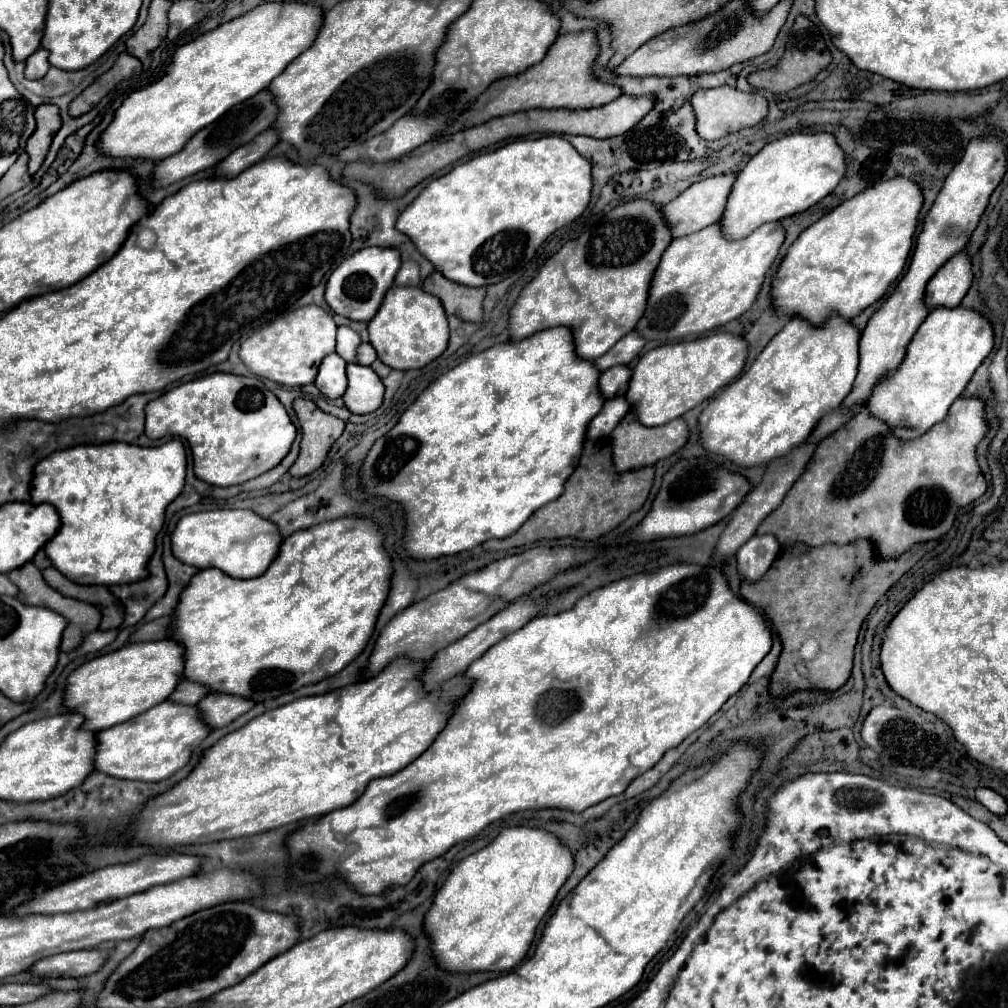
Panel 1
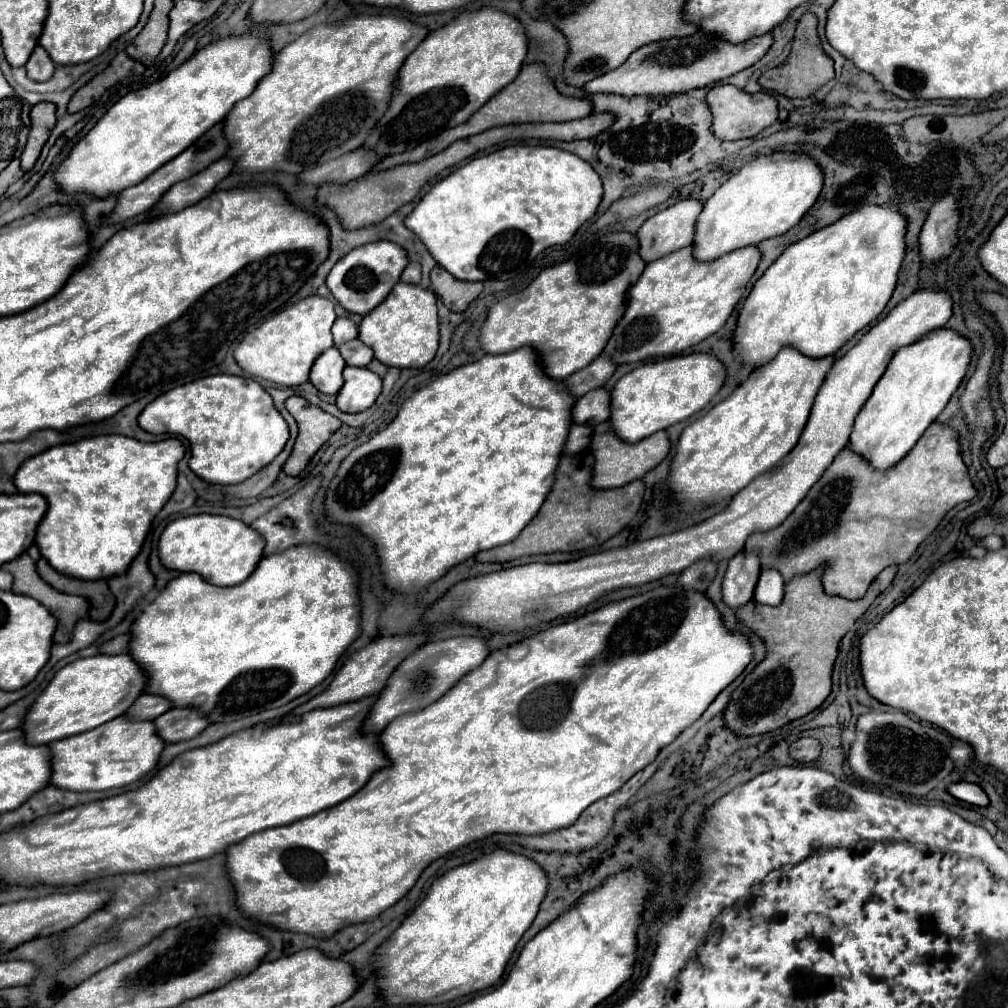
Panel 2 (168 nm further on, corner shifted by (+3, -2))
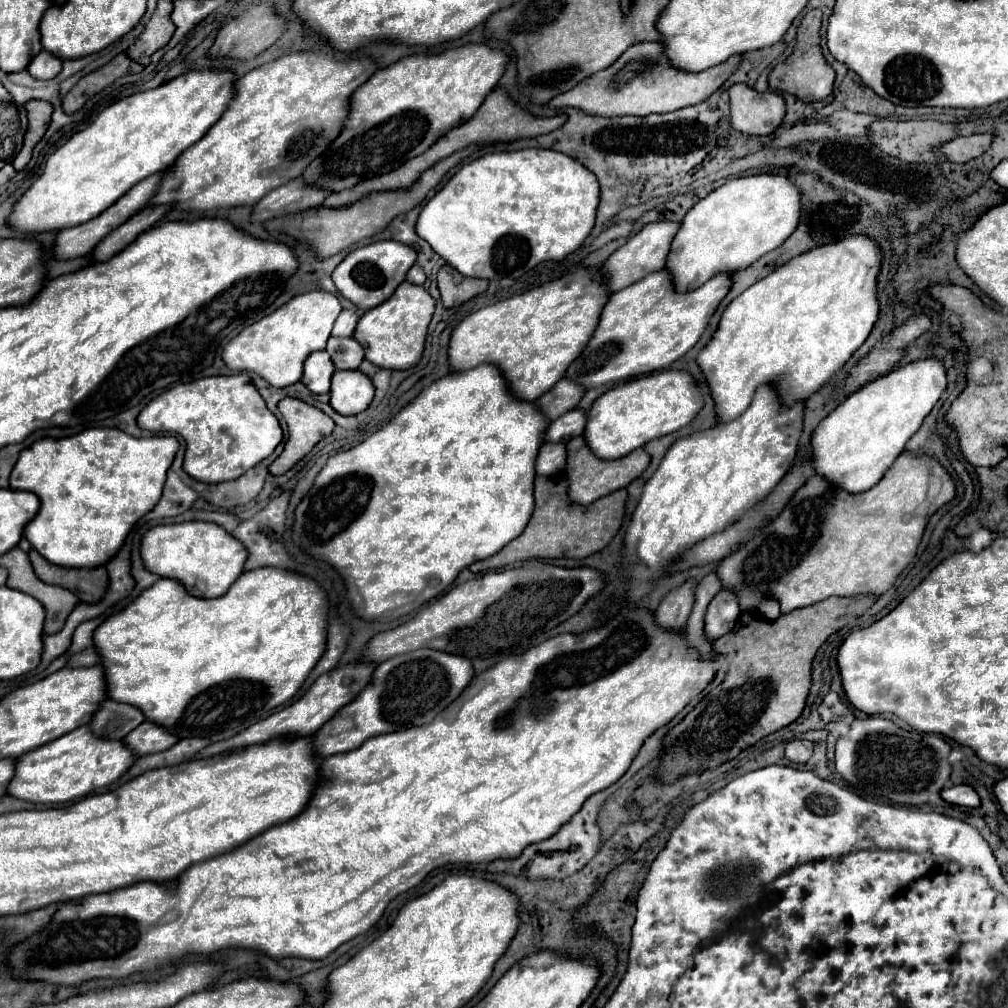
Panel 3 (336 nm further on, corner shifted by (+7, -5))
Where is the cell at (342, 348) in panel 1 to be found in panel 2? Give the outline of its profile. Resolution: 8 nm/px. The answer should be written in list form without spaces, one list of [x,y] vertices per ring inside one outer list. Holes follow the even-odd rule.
[[[337,318],[333,324],[333,340],[335,344],[343,344],[345,340],[357,338],[357,324],[351,318]]]

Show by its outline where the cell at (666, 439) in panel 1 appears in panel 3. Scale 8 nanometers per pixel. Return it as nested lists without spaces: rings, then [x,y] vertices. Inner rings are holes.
[[[573,437],[569,443],[567,443],[567,479],[569,479],[569,497],[575,501],[575,503],[581,503],[581,505],[589,505],[593,501],[597,501],[599,497],[605,497],[621,487],[627,487],[633,479],[637,479],[649,465],[651,461],[651,455],[645,451],[645,447],[641,449],[635,449],[631,451],[629,455],[625,457],[619,457],[619,459],[611,459],[611,461],[605,461],[605,459],[599,459],[589,447],[587,447],[587,441],[585,437]]]

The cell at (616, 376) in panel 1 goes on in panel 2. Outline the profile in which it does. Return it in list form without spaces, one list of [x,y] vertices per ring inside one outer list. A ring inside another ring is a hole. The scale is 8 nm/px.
[[[599,388],[581,396],[581,400],[575,400],[571,418],[573,424],[589,424],[589,426],[605,422],[609,418],[609,392]]]

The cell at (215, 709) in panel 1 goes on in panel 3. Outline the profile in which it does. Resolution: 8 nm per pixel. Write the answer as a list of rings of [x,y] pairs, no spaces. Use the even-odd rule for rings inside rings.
[[[145,721],[125,737],[125,743],[137,753],[137,757],[141,757],[173,747],[177,743],[177,737],[171,735],[165,727]]]

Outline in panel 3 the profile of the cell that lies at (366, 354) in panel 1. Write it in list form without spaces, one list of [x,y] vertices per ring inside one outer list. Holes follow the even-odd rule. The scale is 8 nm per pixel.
[[[329,337],[327,353],[331,355],[331,361],[337,369],[359,369],[361,361],[365,359],[363,347],[353,337],[349,339]]]

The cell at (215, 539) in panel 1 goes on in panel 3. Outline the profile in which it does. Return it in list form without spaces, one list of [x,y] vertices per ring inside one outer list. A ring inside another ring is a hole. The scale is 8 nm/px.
[[[187,521],[153,527],[141,543],[141,557],[151,573],[177,579],[195,597],[221,597],[245,571],[245,547],[223,527],[209,521]]]

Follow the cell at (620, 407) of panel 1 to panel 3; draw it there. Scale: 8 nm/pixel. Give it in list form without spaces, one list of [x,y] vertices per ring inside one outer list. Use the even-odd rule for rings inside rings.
[[[545,443],[537,455],[537,475],[557,475],[565,469],[567,447],[565,443]]]

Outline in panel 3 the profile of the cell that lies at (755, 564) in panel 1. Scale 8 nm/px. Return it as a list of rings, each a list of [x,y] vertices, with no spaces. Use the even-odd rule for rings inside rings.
[[[721,589],[709,603],[709,609],[705,615],[705,635],[713,641],[719,639],[727,631],[731,631],[739,613],[741,609],[737,603],[737,595],[733,595],[733,591],[729,589]]]

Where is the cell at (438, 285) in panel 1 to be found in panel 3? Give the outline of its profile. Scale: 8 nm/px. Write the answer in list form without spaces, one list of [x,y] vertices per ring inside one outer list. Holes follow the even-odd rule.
[[[443,265],[437,273],[437,285],[441,291],[441,299],[445,307],[455,307],[471,297],[479,295],[487,289],[487,281],[481,279],[469,279],[463,277],[459,271],[455,271],[451,265]]]

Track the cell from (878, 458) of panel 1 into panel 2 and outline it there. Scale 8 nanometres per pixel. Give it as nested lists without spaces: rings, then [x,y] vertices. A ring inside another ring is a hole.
[[[933,422],[913,446],[913,450],[887,472],[877,472],[863,458],[855,456],[849,448],[841,450],[833,464],[823,472],[823,476],[799,502],[799,506],[789,514],[789,518],[771,532],[753,534],[747,540],[745,550],[759,550],[761,568],[775,568],[777,572],[781,572],[785,582],[789,582],[795,576],[823,568],[821,582],[825,594],[857,600],[865,596],[871,580],[881,570],[885,570],[891,564],[905,564],[913,556],[917,546],[939,526],[943,516],[953,506],[973,500],[975,494],[977,492],[961,460],[957,434],[949,426]]]

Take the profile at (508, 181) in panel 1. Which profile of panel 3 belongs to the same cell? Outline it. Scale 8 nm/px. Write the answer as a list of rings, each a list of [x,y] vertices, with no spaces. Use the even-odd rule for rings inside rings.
[[[549,149],[495,151],[463,165],[449,183],[437,191],[421,209],[415,231],[435,253],[465,277],[503,279],[519,277],[541,261],[563,259],[575,251],[595,225],[599,205],[597,177],[569,155]]]

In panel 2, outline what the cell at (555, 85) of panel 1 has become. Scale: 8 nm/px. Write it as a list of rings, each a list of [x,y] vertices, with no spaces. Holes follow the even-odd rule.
[[[529,64],[529,66],[523,66],[521,72],[517,74],[517,78],[507,84],[501,92],[497,92],[483,108],[479,108],[465,124],[459,124],[455,128],[449,128],[445,132],[441,132],[439,136],[435,138],[429,138],[425,140],[425,144],[419,144],[417,148],[413,148],[413,152],[403,152],[401,156],[389,156],[385,160],[381,160],[381,164],[373,166],[371,172],[383,172],[387,168],[393,168],[393,166],[401,166],[401,164],[407,164],[407,162],[419,162],[419,160],[425,160],[441,150],[445,150],[449,144],[461,140],[461,138],[469,138],[473,134],[479,134],[479,132],[485,132],[489,128],[495,128],[495,126],[505,126],[505,124],[525,124],[525,122],[569,122],[569,120],[577,120],[577,118],[585,118],[591,114],[591,102],[587,100],[579,100],[579,98],[569,98],[569,96],[563,96],[555,90],[553,82],[547,78],[547,70],[543,64]]]

